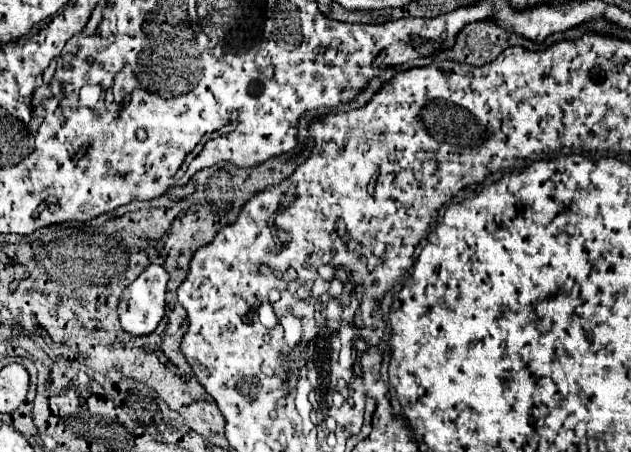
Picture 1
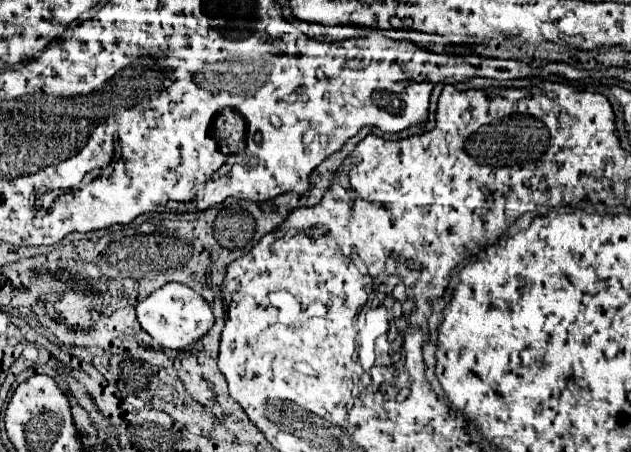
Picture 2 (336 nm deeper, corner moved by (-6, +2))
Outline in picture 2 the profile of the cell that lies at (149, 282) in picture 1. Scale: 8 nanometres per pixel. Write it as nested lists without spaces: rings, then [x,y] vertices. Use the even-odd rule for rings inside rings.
[[[166,283],[164,287],[150,293],[146,299],[138,303],[136,315],[142,329],[166,349],[186,349],[194,341],[202,339],[214,325],[210,305],[196,291],[182,283]]]

